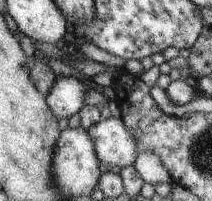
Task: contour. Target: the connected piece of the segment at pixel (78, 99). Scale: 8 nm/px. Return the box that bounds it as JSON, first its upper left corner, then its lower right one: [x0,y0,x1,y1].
[46,77,87,120]

